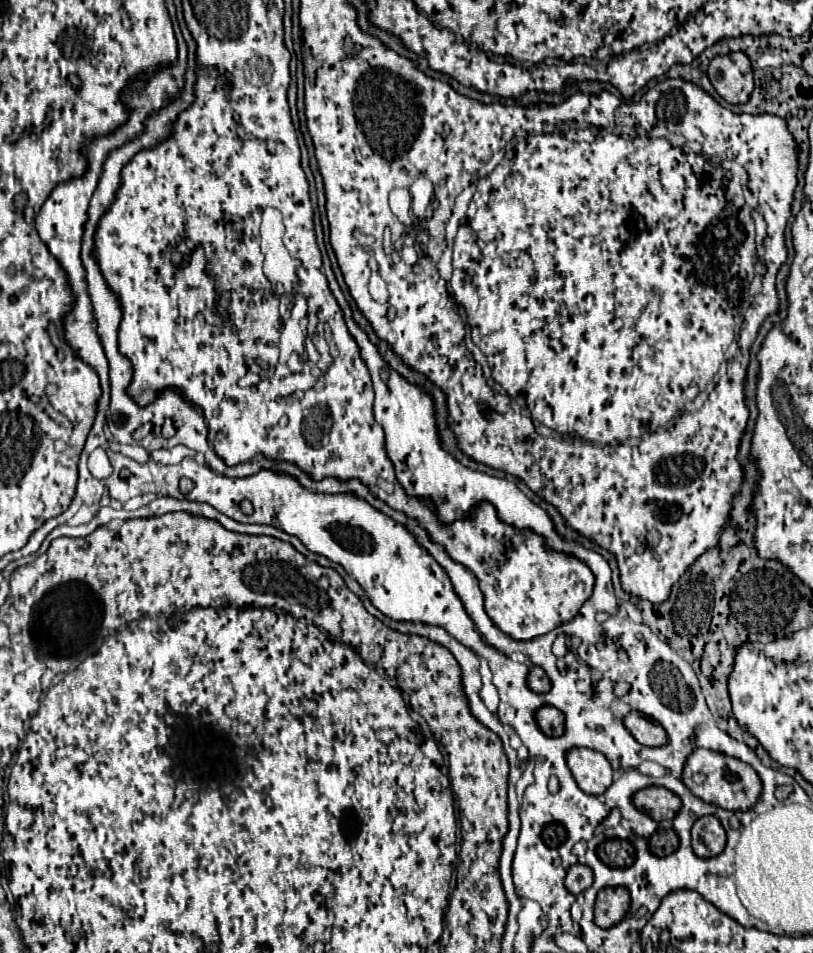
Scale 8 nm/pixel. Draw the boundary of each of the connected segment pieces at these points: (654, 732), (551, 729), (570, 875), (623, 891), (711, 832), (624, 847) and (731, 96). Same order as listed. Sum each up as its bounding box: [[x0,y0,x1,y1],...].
[[623,712,667,746],[535,706,565,738],[565,864,593,894],[595,888,629,928],[691,816,727,858],[597,840,637,868],[709,52,753,104]]

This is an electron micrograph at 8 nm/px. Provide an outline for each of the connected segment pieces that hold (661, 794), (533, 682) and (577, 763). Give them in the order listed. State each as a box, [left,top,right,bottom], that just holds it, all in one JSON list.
[[633,786,681,822],[527,666,551,694],[567,748,613,794]]

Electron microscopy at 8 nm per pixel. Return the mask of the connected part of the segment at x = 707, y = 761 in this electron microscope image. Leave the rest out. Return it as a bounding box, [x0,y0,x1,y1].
[683,748,763,812]

